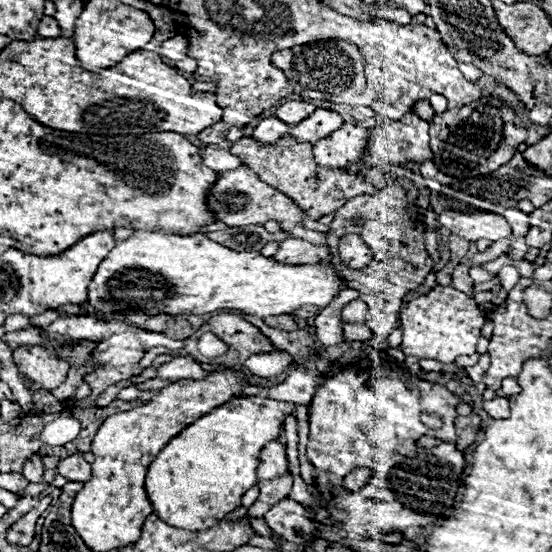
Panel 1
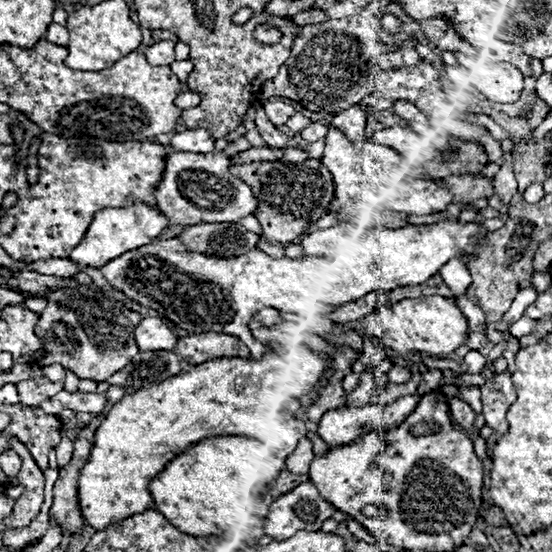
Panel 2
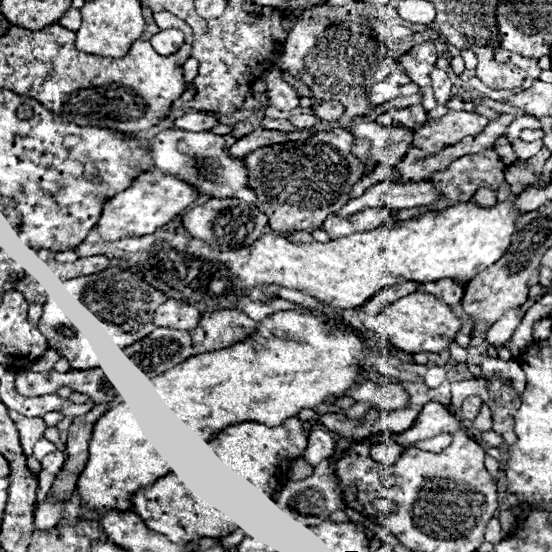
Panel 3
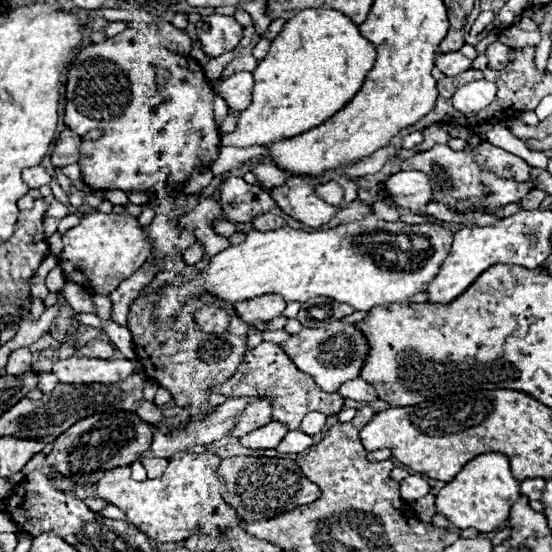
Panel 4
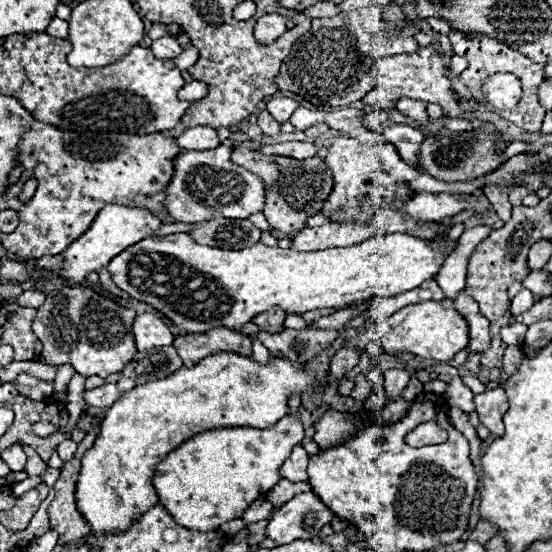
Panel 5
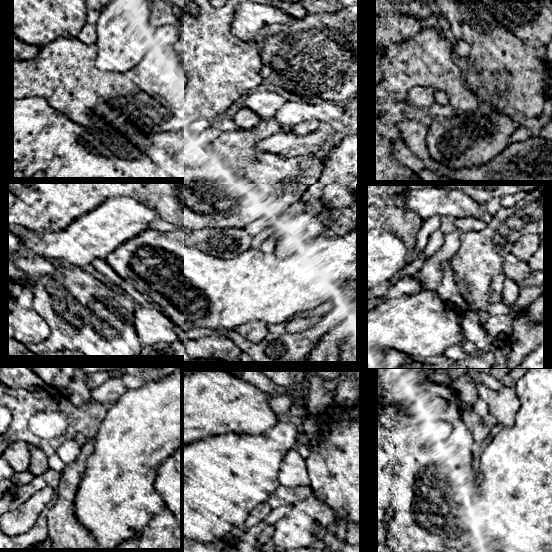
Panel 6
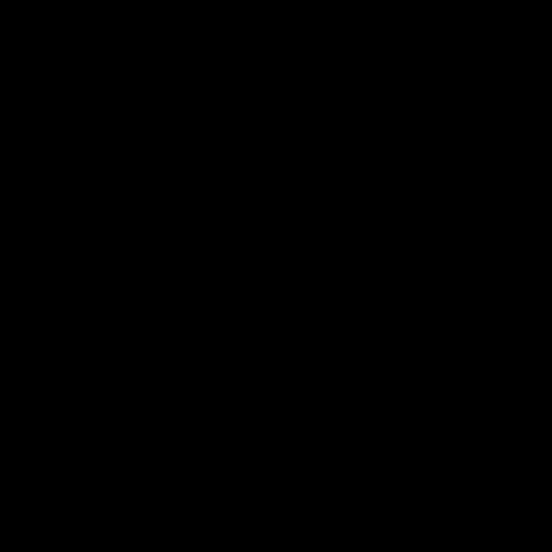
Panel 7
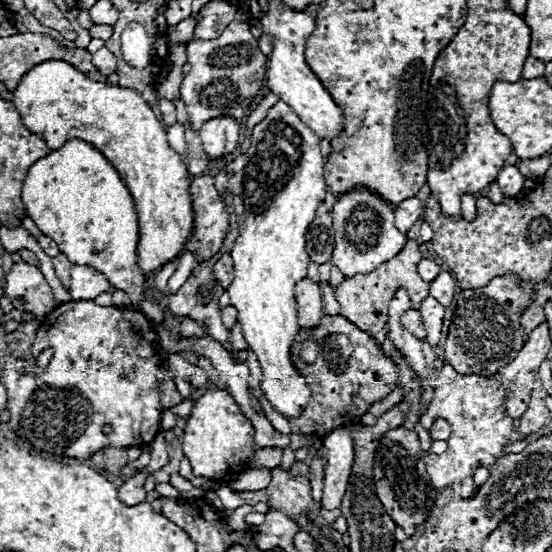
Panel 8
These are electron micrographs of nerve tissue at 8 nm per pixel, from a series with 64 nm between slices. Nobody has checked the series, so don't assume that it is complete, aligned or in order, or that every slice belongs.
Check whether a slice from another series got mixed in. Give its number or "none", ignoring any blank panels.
none

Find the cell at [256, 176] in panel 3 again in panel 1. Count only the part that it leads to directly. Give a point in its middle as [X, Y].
[288, 166]

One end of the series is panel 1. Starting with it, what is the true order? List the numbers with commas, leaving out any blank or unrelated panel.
1, 4, 8, 6, 5, 2, 3

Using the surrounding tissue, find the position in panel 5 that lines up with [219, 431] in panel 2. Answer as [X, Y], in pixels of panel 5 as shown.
[222, 425]

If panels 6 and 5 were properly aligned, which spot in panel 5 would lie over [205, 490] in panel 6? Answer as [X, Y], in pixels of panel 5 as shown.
[204, 479]

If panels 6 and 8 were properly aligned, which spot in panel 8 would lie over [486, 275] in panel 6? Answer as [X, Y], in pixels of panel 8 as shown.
[267, 499]

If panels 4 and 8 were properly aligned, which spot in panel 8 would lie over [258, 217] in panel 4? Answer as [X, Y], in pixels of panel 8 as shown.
[215, 283]

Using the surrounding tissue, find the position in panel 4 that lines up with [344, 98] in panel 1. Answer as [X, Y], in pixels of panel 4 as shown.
[247, 461]

